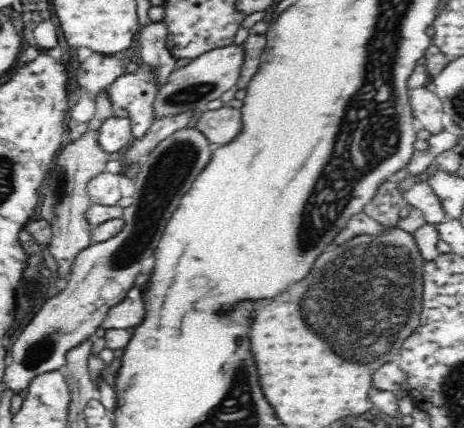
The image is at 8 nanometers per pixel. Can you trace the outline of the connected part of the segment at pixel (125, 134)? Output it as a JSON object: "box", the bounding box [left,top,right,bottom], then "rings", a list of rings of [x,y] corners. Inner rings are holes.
{"box":[98,118,134,155],"rings":[[[110,118],[98,130],[98,144],[108,155],[118,154],[134,140],[128,118],[119,120]]]}

